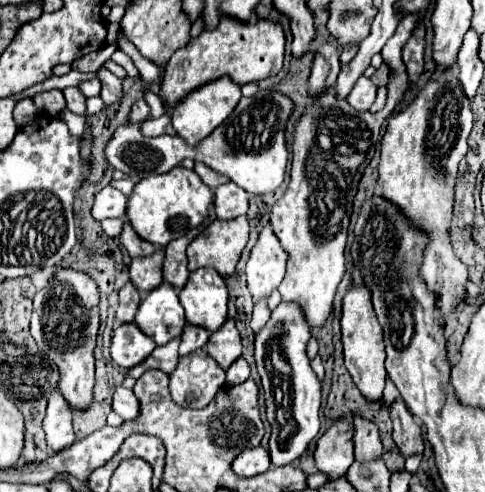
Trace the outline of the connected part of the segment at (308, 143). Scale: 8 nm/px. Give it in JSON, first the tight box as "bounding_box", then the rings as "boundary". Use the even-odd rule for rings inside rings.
{"bounding_box":[270,17,416,327],"boundary":[[[406,17],[400,21],[392,41],[384,45],[382,57],[390,67],[388,81],[388,105],[378,111],[354,111],[346,101],[338,101],[334,91],[314,99],[302,119],[296,125],[294,139],[294,157],[292,157],[292,175],[286,193],[276,201],[272,209],[270,225],[280,245],[288,253],[286,277],[282,279],[278,291],[284,303],[300,303],[306,323],[322,327],[332,313],[332,301],[338,283],[344,275],[344,247],[346,231],[352,215],[352,199],[358,191],[358,181],[374,157],[382,121],[396,109],[404,99],[408,77],[402,63],[402,47],[408,41],[416,17]],[[334,147],[342,149],[344,155],[334,155]],[[352,153],[352,155],[348,155]]]}

